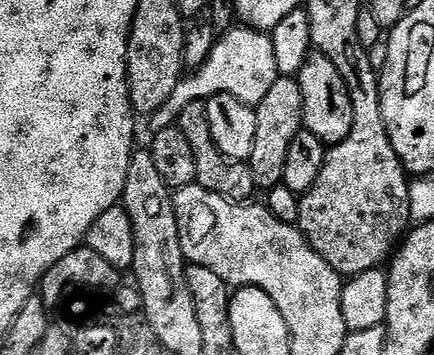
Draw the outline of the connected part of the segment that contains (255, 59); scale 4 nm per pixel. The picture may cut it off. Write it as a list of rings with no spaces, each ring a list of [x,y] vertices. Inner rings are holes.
[[[236,25],[217,40],[210,57],[199,70],[189,77],[181,78],[170,101],[166,101],[166,105],[159,113],[151,116],[151,130],[157,132],[177,126],[182,109],[186,105],[207,101],[216,95],[238,97],[238,101],[249,105],[258,104],[262,101],[262,97],[266,97],[266,93],[270,93],[270,85],[274,85],[277,77],[271,34]]]

